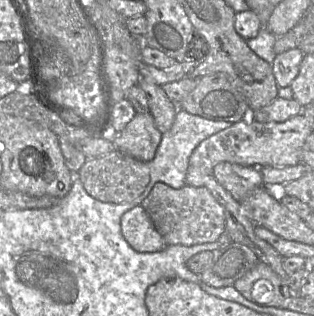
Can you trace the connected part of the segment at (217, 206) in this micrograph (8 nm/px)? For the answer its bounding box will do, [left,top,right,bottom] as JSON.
[141,182,226,246]

